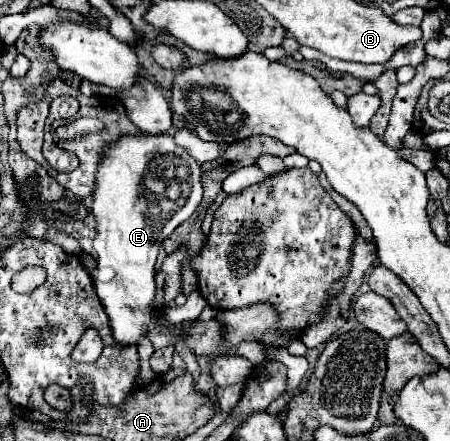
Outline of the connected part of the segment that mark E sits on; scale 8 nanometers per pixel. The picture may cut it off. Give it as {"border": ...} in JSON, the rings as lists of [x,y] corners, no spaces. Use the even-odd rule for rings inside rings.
{"border":[[[141,135],[141,137],[121,137],[113,147],[109,147],[101,159],[97,171],[97,185],[93,195],[91,213],[97,219],[97,269],[91,271],[95,291],[103,303],[109,317],[111,337],[117,347],[139,345],[147,337],[149,325],[155,317],[155,259],[165,237],[173,233],[183,221],[187,221],[197,205],[201,203],[201,165],[189,157],[179,145],[175,145],[171,135]]]}

